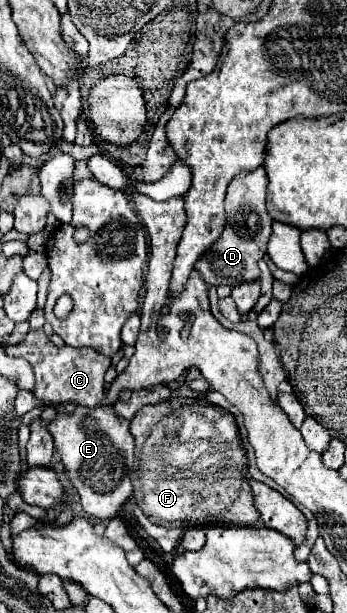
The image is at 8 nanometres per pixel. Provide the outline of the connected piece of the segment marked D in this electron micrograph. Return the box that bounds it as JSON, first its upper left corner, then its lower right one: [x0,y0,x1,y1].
[195,166,273,288]

